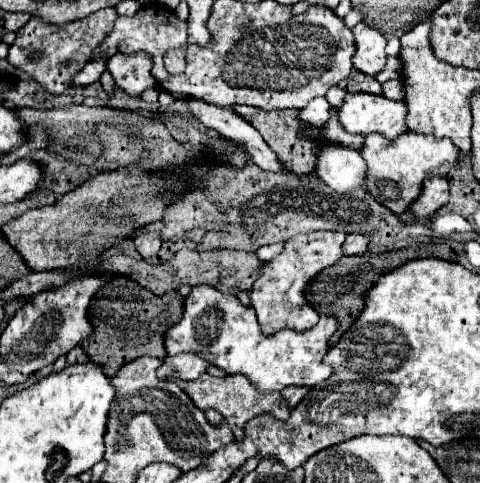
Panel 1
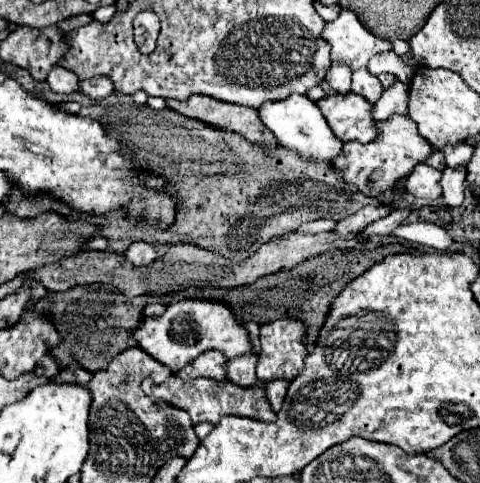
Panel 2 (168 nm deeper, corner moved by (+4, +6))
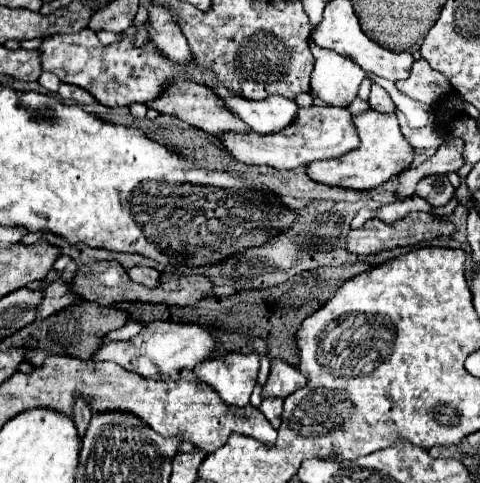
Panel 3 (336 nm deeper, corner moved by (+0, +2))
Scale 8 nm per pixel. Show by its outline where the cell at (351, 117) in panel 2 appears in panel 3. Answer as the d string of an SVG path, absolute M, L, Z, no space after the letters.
M312 105L308 109L298 109L294 121L276 133L260 135L260 133L220 133L216 135L224 149L238 161L246 165L268 165L274 169L294 169L300 165L308 165L320 159L334 159L342 153L356 149L360 139L356 137L356 129L352 125L352 115L344 107L330 107L330 105Z

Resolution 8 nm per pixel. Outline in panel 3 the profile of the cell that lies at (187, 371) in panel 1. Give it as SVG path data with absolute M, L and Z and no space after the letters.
M228 353L216 361L202 361L196 365L194 373L204 383L212 385L216 393L234 407L246 407L250 403L252 389L258 379L260 357Z

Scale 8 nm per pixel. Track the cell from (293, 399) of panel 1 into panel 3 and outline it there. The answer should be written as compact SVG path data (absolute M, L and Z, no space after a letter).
M264 399L260 405L260 411L270 421L274 429L280 427L280 415L282 415L282 401L280 399Z

